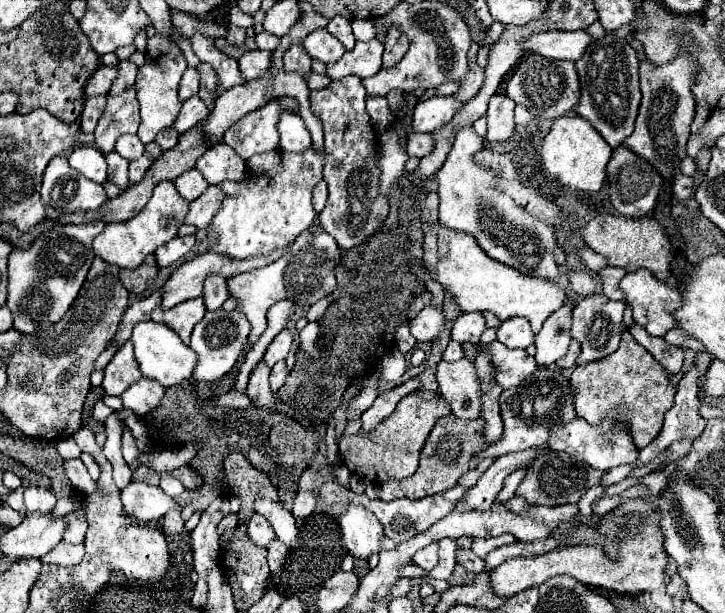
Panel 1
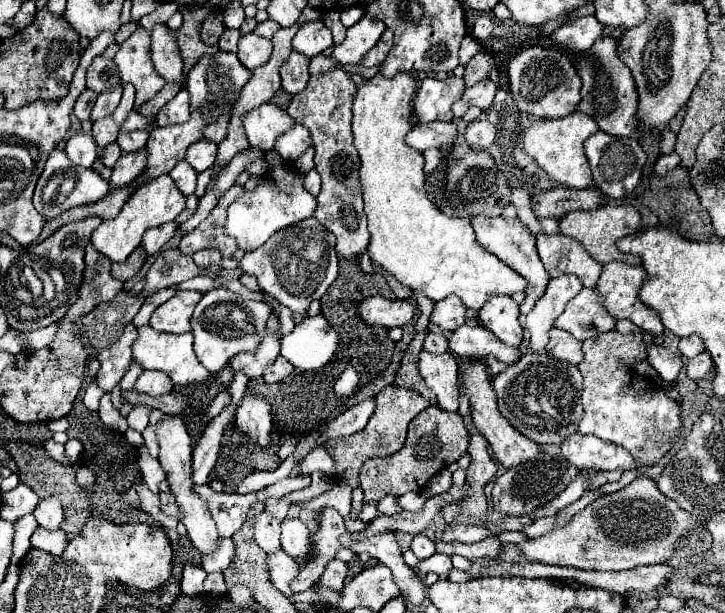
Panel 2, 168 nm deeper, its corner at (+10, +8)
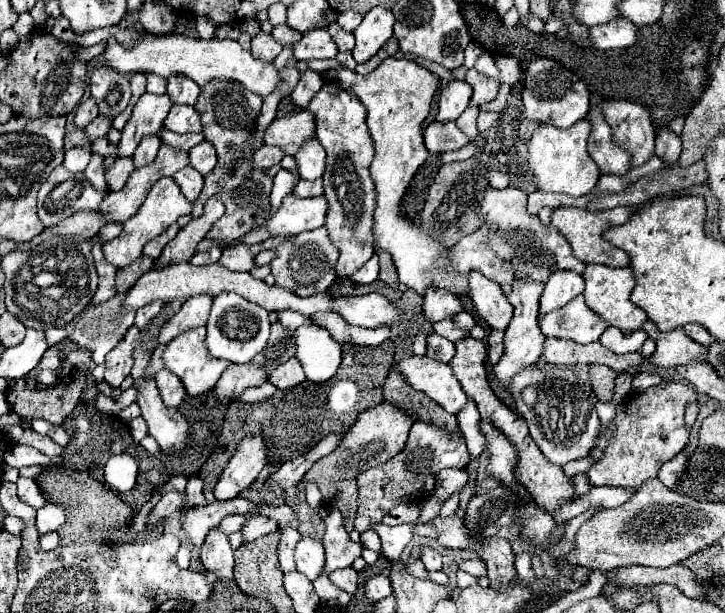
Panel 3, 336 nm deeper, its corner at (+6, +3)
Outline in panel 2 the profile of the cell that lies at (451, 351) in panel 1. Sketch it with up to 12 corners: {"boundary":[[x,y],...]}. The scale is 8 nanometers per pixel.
{"boundary":[[425,336],[423,350],[431,354],[447,352],[447,336]]}

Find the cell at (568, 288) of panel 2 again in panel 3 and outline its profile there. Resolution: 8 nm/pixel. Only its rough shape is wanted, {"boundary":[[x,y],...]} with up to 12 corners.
{"boundary":[[555,271],[545,283],[539,317],[565,307],[585,289],[573,271]]}

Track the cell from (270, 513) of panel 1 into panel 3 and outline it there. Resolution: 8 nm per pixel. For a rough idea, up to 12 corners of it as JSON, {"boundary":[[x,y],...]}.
{"boundary":[[315,535],[295,547],[297,571],[311,581],[321,575],[325,555]]}

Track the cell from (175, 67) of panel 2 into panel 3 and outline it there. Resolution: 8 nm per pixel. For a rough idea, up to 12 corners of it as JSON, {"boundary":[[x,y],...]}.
{"boundary":[[183,75],[167,79],[167,95],[179,105],[195,105],[201,89]]}

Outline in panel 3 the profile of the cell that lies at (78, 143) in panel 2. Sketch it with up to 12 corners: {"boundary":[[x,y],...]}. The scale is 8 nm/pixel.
{"boundary":[[83,147],[65,151],[63,165],[69,171],[85,171],[91,153]]}

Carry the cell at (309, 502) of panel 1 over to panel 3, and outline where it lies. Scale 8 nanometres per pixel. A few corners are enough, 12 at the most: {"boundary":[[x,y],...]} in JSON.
{"boundary":[[265,517],[247,519],[241,531],[243,539],[253,541],[273,533],[279,525]]}

